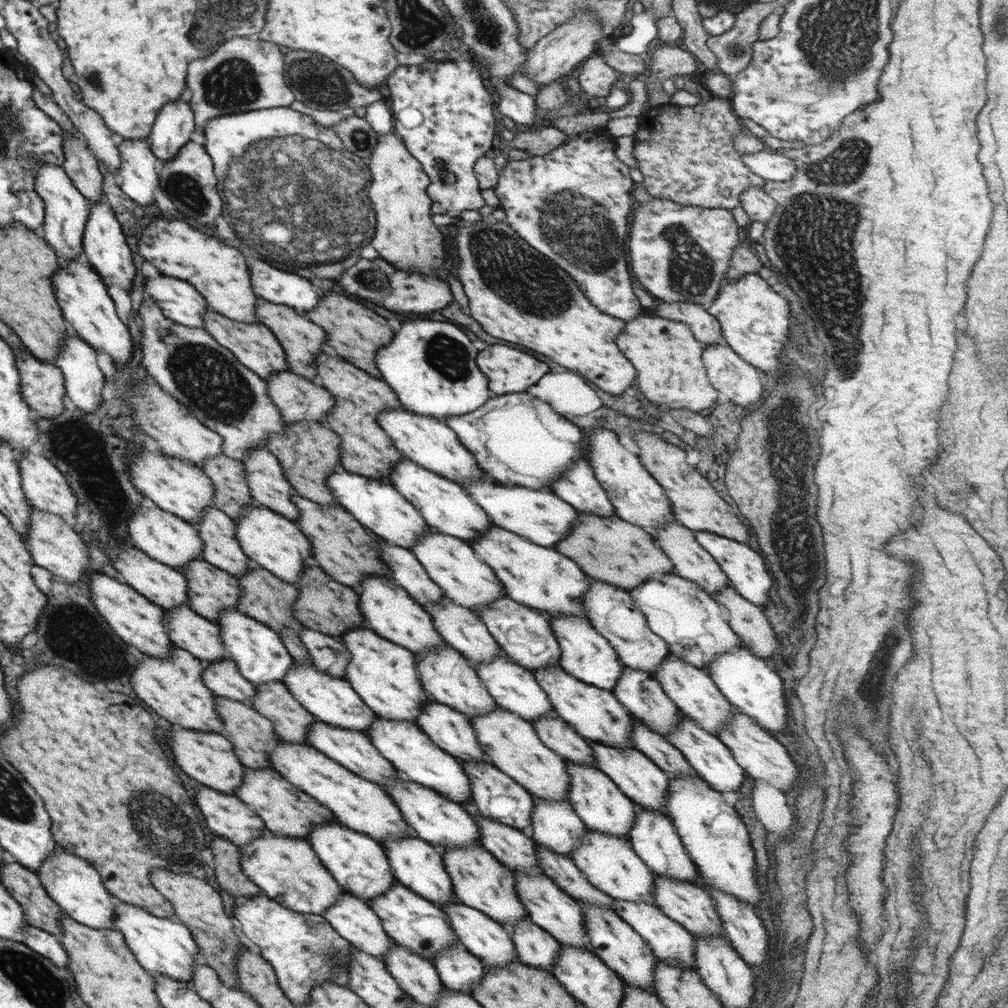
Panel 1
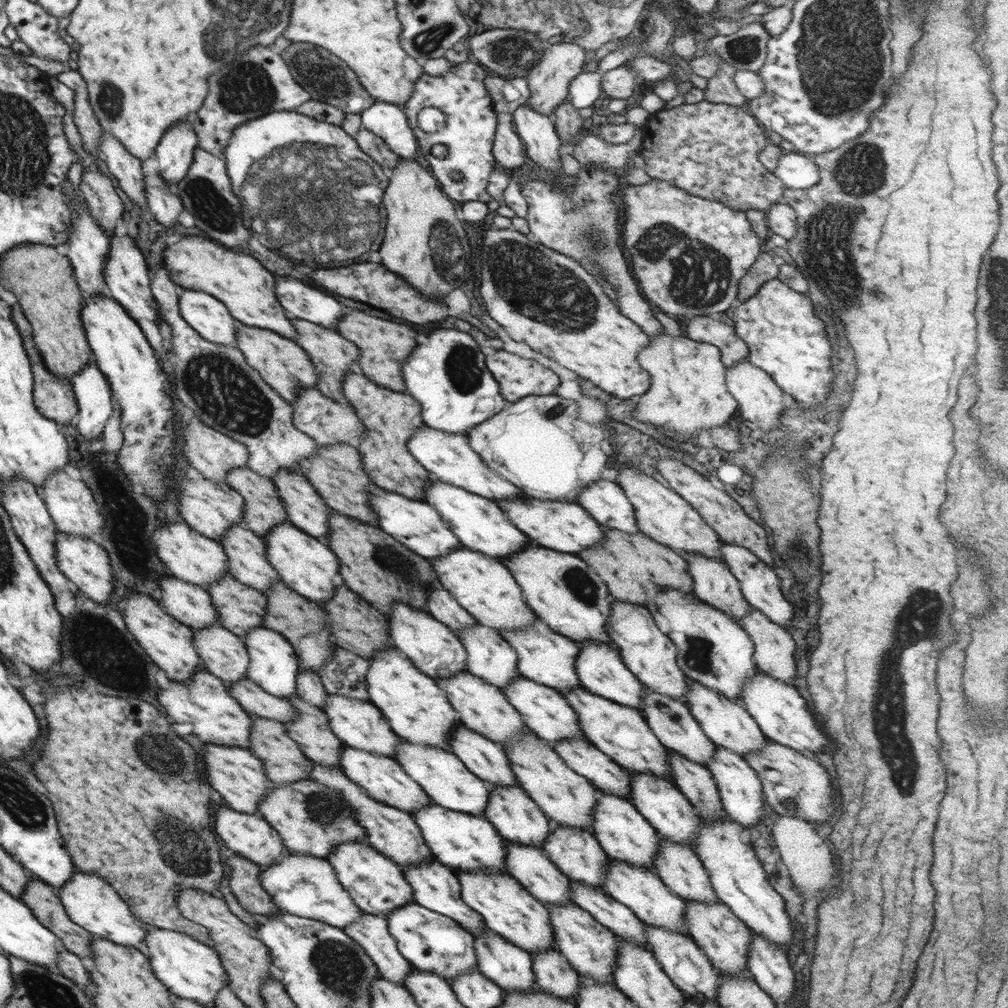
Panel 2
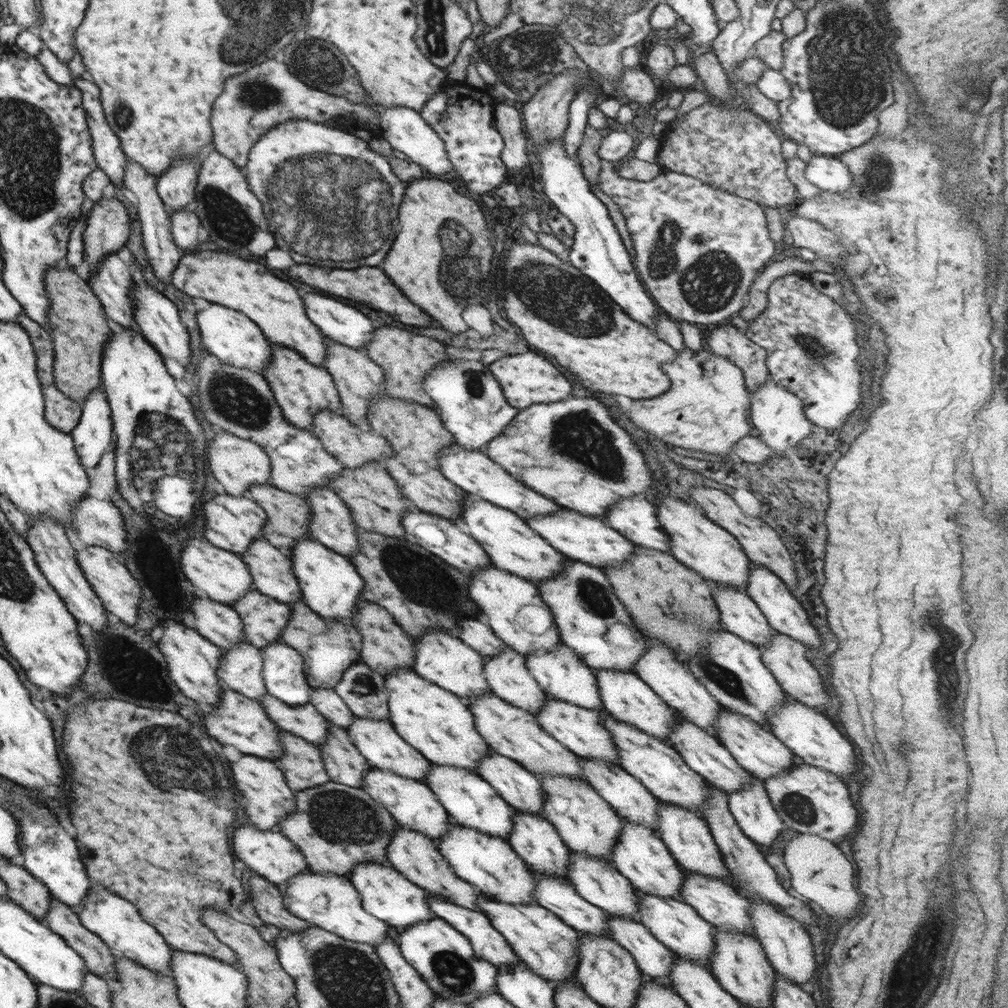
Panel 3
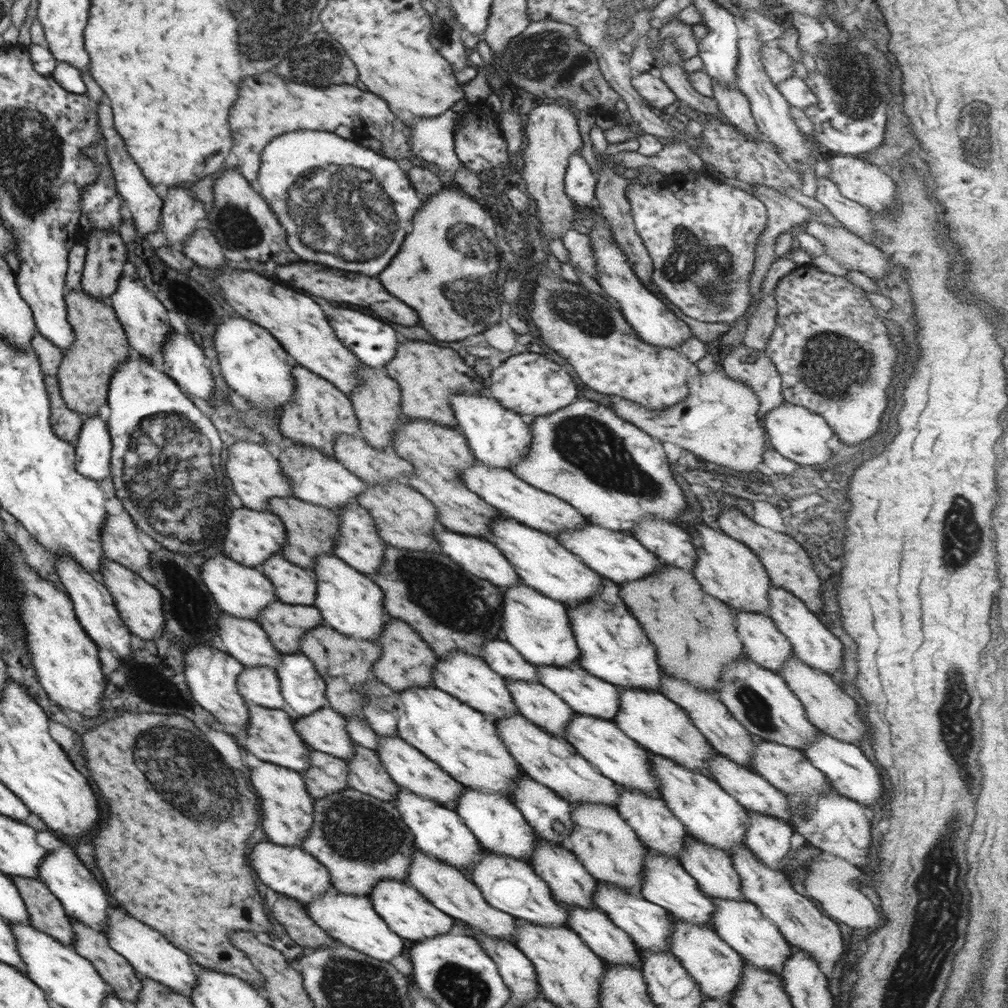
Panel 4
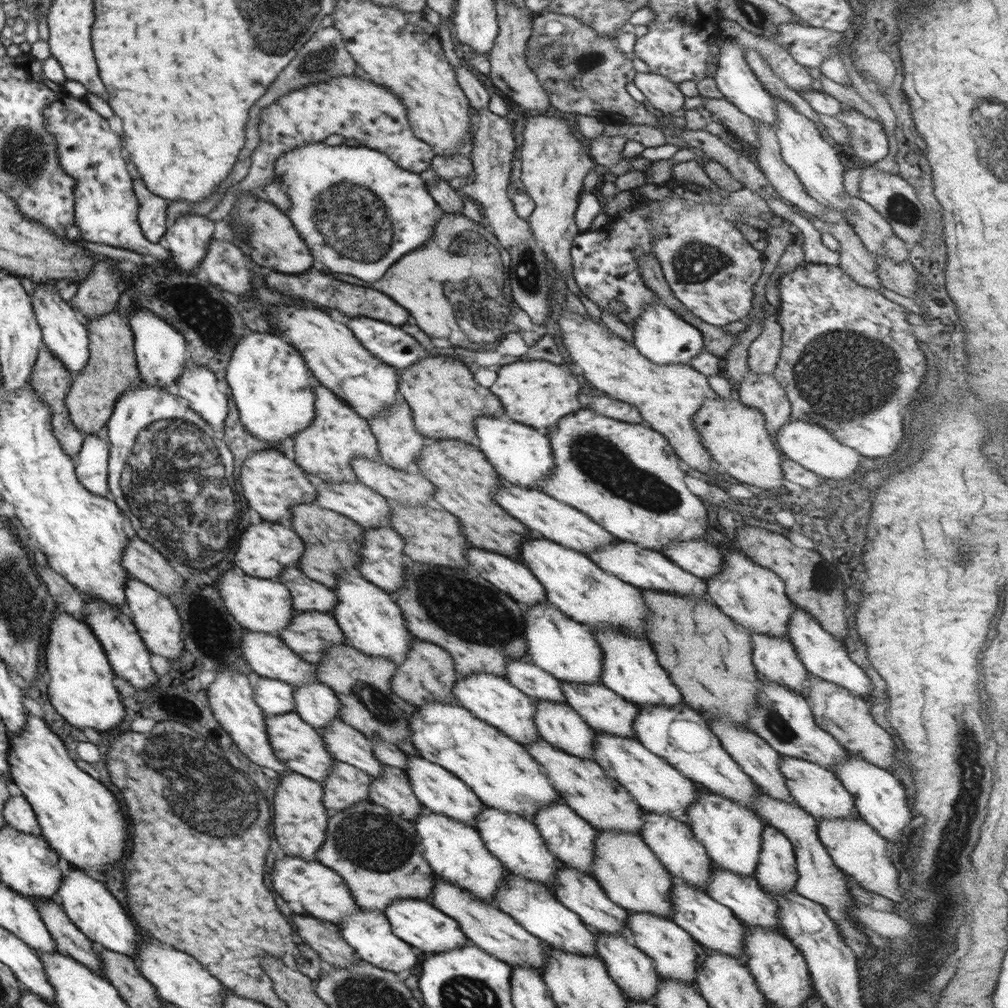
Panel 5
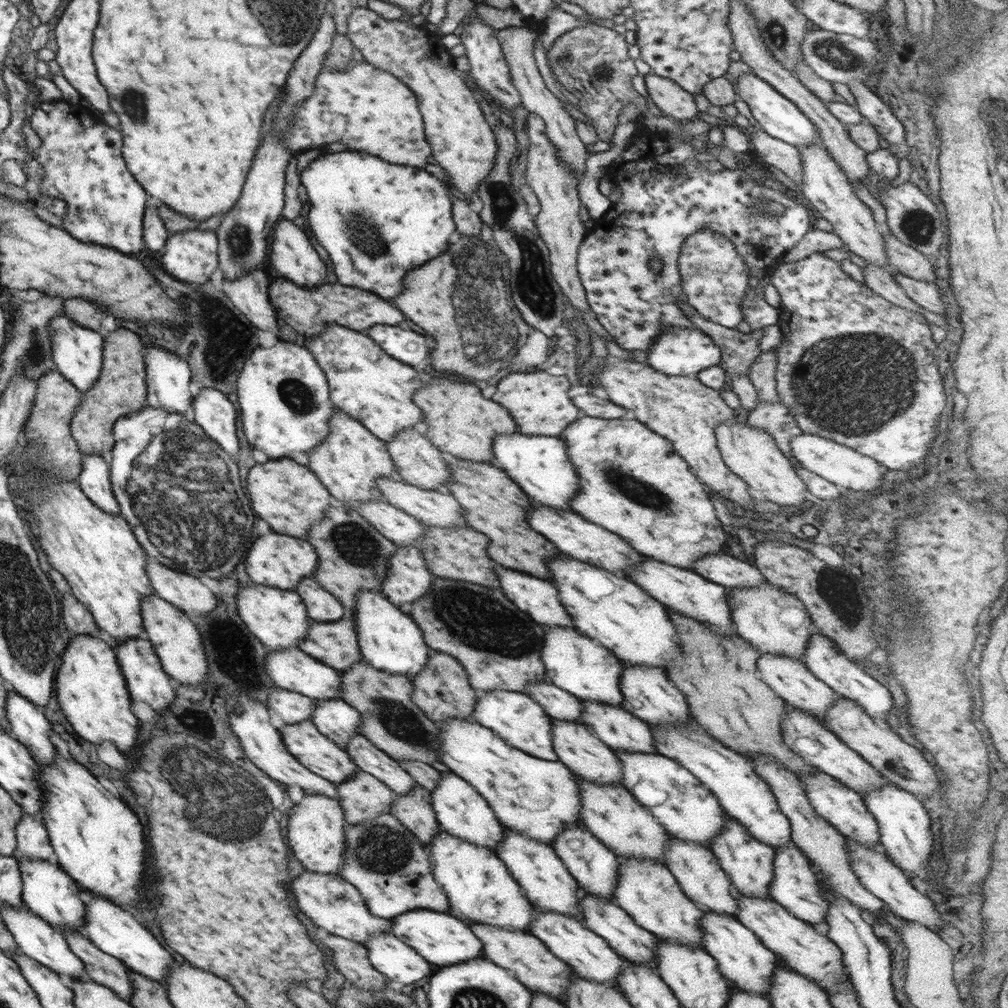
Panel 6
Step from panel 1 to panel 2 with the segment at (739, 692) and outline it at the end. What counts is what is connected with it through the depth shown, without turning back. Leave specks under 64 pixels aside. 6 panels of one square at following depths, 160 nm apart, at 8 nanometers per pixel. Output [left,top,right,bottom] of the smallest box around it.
[741,672,832,757]

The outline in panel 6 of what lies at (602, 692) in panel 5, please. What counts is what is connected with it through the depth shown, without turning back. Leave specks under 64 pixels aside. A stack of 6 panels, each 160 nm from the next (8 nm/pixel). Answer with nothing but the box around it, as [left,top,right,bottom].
[581,701,657,753]

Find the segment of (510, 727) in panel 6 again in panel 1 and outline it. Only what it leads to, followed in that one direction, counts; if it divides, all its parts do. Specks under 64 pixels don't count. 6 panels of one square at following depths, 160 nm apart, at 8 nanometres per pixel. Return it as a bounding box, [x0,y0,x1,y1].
[357,575,448,656]

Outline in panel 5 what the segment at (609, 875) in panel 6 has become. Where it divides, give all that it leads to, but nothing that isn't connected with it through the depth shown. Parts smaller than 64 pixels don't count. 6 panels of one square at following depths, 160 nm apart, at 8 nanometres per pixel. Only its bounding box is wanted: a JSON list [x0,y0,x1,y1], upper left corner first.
[533,801,597,876]

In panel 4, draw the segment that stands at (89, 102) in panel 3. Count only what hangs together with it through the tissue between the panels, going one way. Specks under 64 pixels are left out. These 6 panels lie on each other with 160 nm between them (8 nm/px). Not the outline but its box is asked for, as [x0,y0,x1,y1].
[97,103,163,238]

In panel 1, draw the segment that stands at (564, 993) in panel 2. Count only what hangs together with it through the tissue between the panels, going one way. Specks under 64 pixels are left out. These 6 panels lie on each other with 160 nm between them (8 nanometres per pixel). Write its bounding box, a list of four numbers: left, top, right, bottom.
[504,920,560,971]

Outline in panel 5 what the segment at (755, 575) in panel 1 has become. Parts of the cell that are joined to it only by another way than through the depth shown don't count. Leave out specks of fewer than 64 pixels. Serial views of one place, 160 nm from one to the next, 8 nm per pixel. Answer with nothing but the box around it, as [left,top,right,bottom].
[787,607,873,697]

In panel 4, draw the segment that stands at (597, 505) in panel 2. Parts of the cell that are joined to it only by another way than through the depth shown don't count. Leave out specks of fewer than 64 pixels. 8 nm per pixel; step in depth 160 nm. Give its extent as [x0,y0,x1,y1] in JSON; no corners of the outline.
[630,518,697,572]

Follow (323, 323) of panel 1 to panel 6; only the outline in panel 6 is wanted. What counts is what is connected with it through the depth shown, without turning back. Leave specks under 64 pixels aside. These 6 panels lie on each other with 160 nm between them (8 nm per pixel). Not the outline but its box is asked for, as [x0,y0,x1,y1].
[412,375,517,465]

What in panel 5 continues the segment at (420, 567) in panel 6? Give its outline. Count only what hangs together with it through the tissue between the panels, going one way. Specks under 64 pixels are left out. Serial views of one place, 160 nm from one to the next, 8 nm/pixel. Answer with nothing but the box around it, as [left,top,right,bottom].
[357,526,404,594]

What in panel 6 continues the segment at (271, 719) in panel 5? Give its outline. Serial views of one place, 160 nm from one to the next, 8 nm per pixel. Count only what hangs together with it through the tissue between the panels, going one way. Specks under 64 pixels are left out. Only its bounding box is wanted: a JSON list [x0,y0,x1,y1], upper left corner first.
[279,719,359,784]

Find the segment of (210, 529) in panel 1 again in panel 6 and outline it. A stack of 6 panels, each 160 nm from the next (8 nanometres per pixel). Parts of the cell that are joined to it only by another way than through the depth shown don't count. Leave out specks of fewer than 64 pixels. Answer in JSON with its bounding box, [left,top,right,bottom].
[295,577,348,622]

